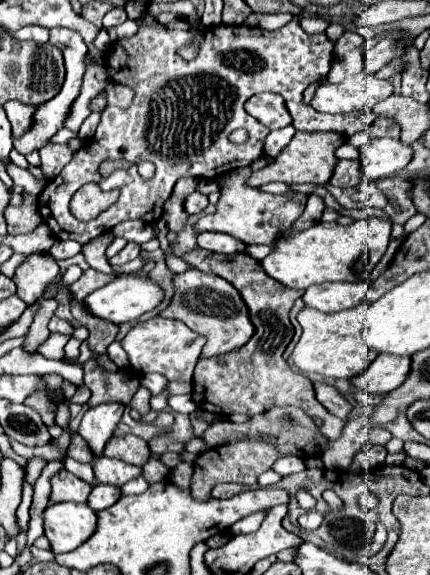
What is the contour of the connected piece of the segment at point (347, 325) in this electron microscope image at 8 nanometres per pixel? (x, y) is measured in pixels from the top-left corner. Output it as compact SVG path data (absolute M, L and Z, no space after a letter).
M367 303L353 307L349 311L329 313L329 315L319 313L311 307L301 309L301 313L297 315L297 321L303 327L303 335L291 353L295 367L301 369L303 373L319 373L331 379L351 379L361 371L365 371L371 365L371 361L377 357L375 351L369 351L369 347L361 343L359 313L363 313L365 307Z

